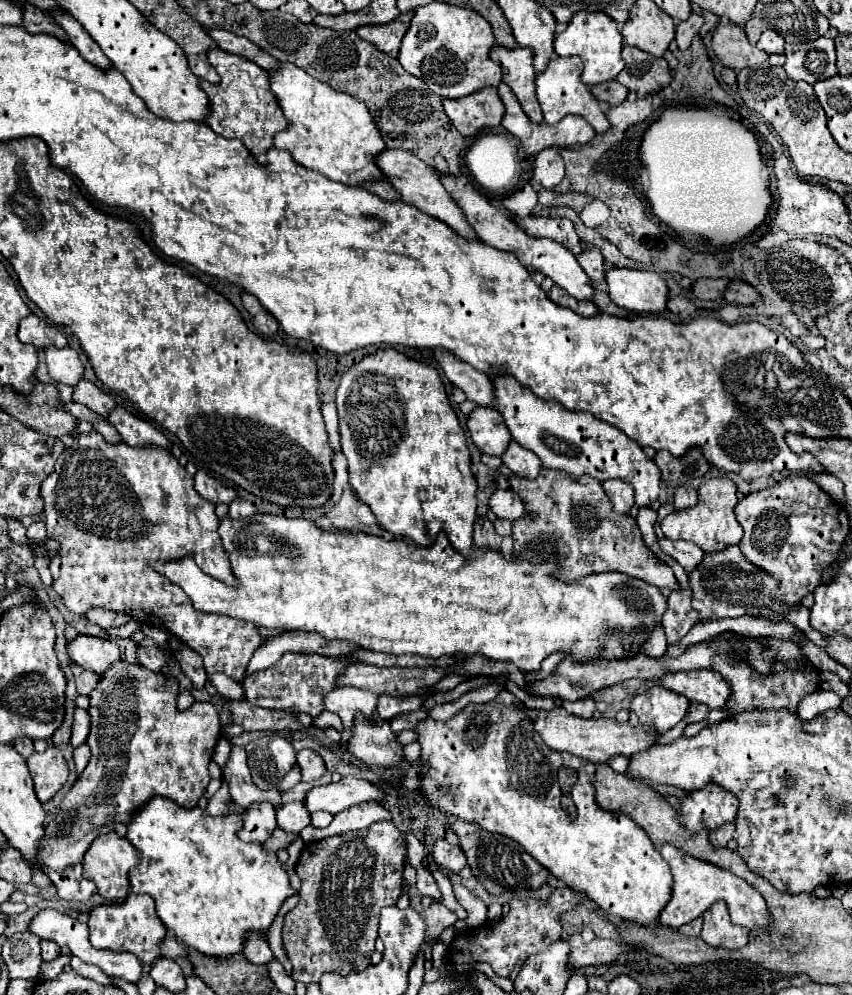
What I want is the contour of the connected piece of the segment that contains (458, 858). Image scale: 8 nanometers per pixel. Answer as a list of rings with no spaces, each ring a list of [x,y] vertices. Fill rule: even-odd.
[[[437,840],[433,846],[433,860],[451,872],[461,872],[467,864],[467,858],[459,846],[451,846],[447,840]]]

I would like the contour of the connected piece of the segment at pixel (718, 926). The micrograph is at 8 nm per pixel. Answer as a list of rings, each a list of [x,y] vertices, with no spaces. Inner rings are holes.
[[[717,900],[705,914],[703,914],[703,930],[701,938],[709,946],[719,948],[743,948],[749,940],[749,930],[731,924],[729,908],[723,900]]]

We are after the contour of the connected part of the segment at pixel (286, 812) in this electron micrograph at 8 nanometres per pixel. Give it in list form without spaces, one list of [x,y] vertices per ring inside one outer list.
[[[291,802],[283,804],[283,808],[281,806],[277,808],[277,824],[287,834],[297,834],[311,824],[311,816],[307,808],[303,808],[303,802]]]

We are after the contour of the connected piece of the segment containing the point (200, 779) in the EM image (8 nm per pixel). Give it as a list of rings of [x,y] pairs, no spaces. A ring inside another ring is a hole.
[[[127,660],[113,662],[99,678],[97,688],[89,694],[87,714],[91,718],[91,730],[87,736],[87,746],[91,748],[91,760],[83,774],[77,778],[73,788],[65,794],[61,802],[61,812],[53,822],[45,826],[45,836],[37,846],[37,860],[55,872],[63,872],[83,860],[89,844],[99,836],[113,830],[115,822],[127,822],[129,814],[141,808],[151,796],[161,794],[171,798],[183,808],[197,806],[209,784],[207,764],[211,762],[213,748],[221,738],[219,716],[215,716],[213,702],[195,702],[187,710],[177,708],[179,682],[163,672],[151,672],[139,664]]]

